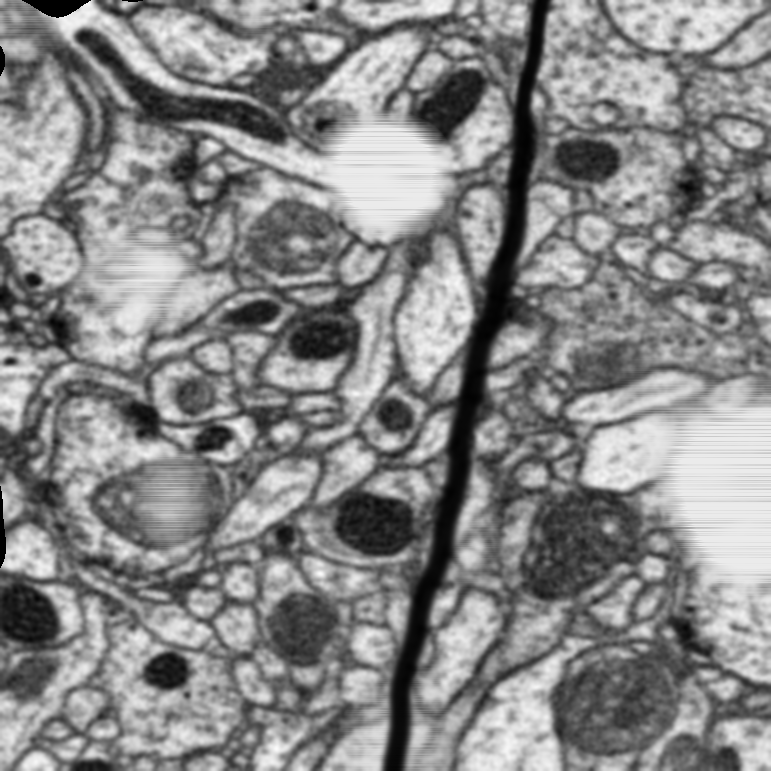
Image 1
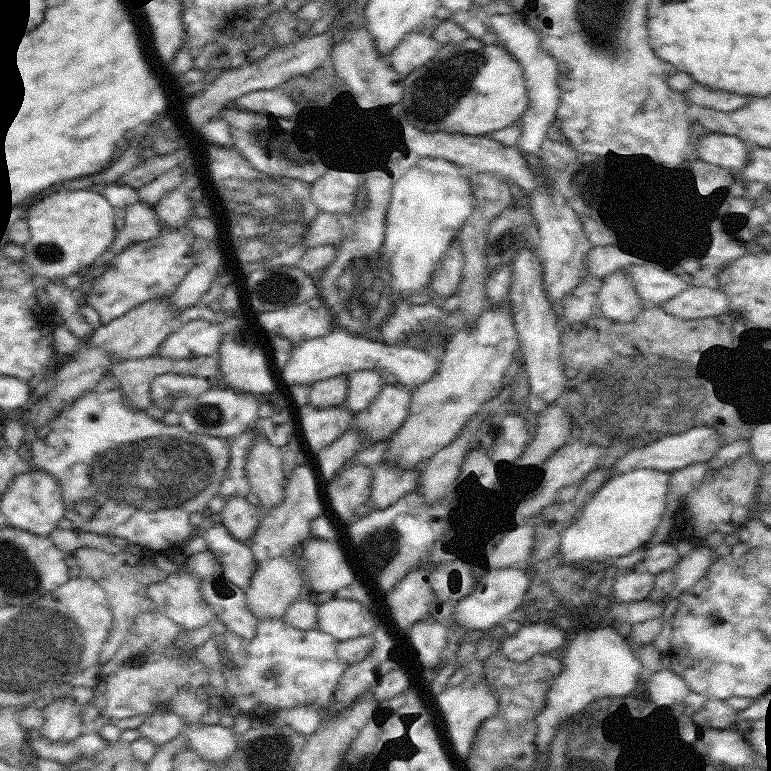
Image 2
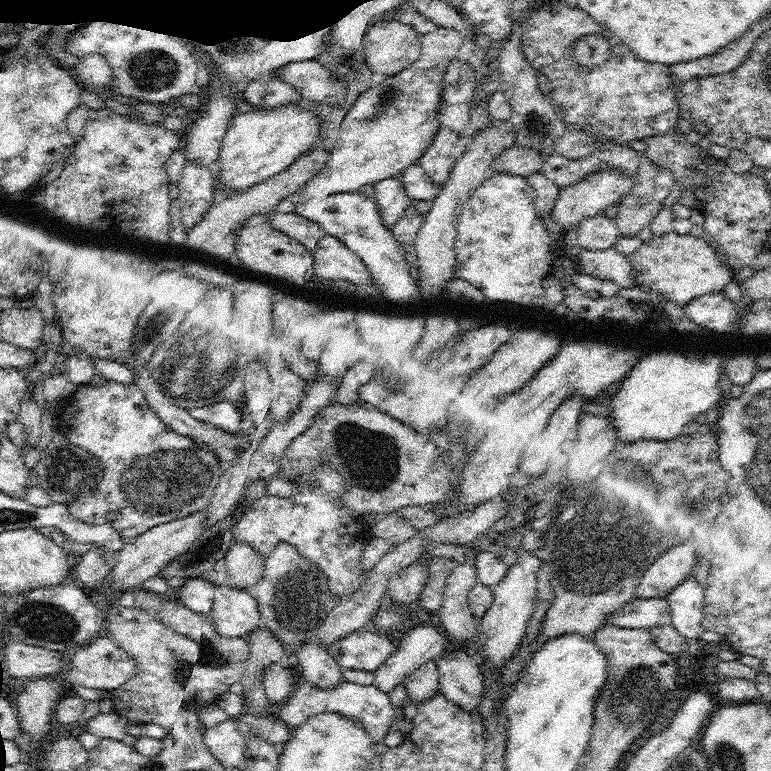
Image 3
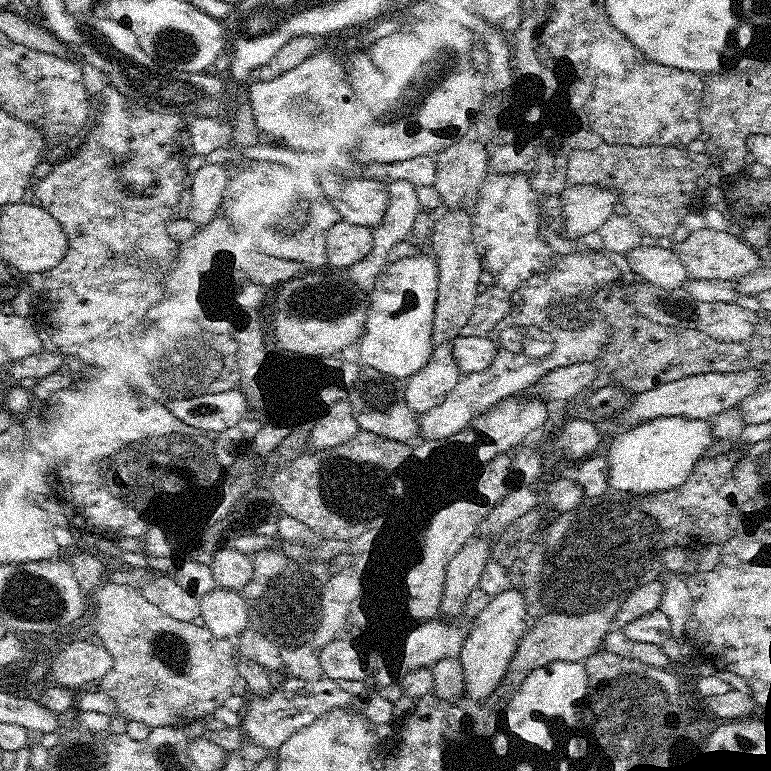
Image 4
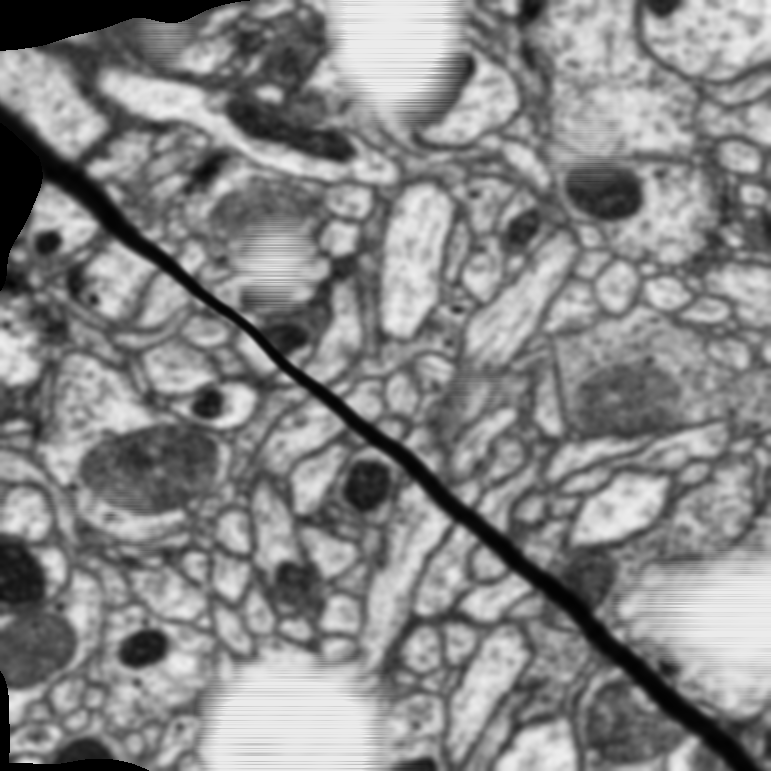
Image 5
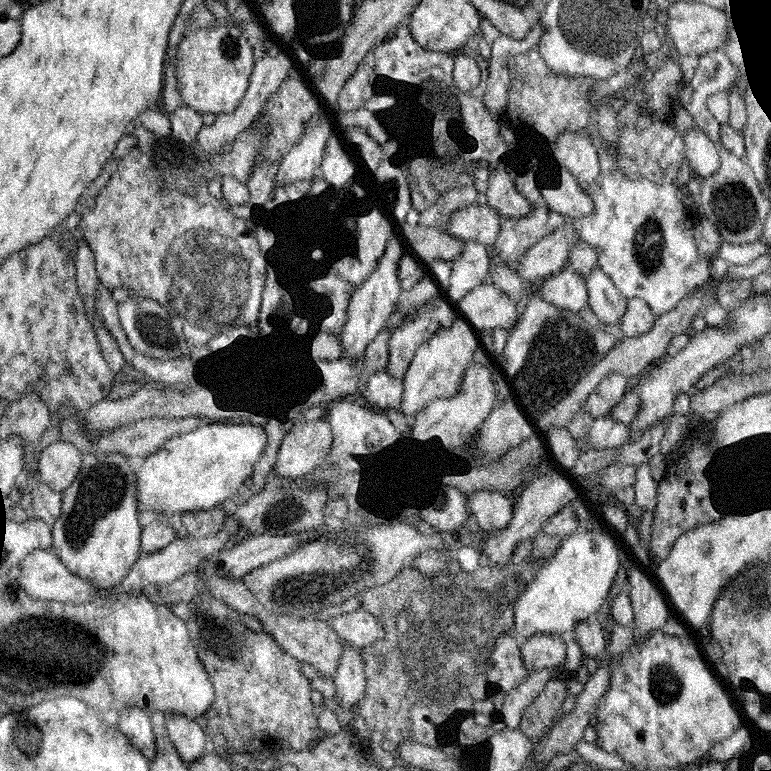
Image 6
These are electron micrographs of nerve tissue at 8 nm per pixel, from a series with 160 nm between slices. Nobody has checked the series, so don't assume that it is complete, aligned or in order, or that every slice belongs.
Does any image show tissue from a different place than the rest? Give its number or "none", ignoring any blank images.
none

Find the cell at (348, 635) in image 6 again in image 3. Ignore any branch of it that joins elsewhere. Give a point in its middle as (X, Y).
(596, 233)

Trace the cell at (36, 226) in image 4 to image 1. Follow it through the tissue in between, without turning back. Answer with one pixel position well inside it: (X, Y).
(44, 258)

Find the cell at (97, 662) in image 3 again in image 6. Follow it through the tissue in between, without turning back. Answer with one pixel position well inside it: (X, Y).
(697, 29)

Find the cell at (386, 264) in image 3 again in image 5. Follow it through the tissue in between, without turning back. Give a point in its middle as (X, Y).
(351, 201)

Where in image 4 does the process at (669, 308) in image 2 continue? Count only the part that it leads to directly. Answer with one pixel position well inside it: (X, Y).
(765, 279)

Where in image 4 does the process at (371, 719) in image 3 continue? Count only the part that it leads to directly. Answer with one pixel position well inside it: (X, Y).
(294, 704)

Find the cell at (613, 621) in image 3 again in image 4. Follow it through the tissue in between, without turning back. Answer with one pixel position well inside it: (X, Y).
(655, 628)

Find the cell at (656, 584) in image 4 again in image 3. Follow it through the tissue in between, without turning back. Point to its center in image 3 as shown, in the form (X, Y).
(661, 579)

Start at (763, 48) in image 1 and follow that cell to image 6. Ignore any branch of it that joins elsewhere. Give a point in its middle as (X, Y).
(135, 724)

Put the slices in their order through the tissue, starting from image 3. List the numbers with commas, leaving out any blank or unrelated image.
3, 4, 1, 5, 2, 6

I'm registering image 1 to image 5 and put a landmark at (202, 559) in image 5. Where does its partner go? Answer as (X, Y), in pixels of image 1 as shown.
(210, 591)

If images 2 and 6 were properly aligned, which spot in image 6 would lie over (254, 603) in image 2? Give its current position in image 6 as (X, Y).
(579, 220)

